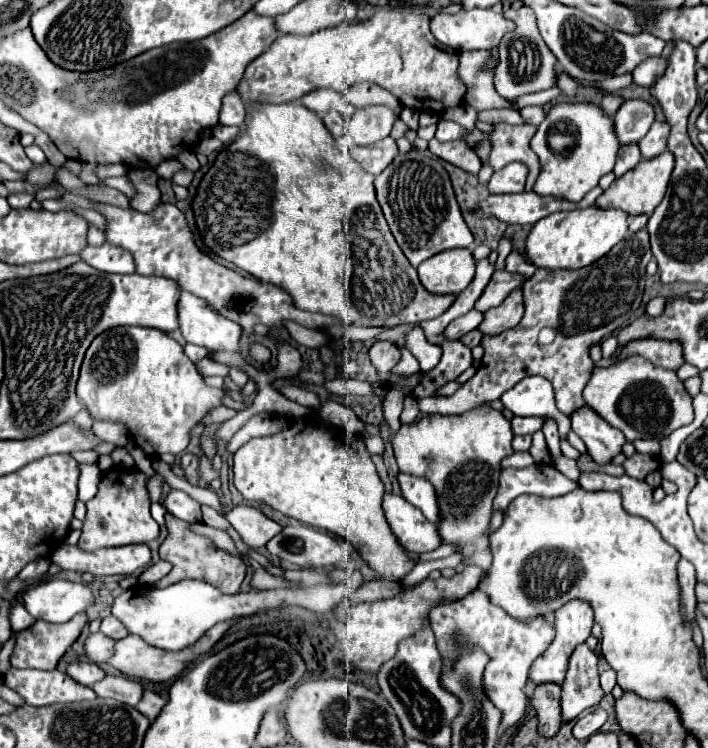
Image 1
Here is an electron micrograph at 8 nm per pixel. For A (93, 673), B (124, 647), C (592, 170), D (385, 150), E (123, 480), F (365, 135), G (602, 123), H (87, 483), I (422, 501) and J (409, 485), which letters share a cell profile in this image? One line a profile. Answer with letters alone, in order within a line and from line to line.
A
B
C G
D
E
F
H
I J

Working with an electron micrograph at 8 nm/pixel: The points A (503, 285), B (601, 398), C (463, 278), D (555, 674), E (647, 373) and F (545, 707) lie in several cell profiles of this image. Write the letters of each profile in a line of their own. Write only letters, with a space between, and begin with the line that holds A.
A
B E
C
D
F

